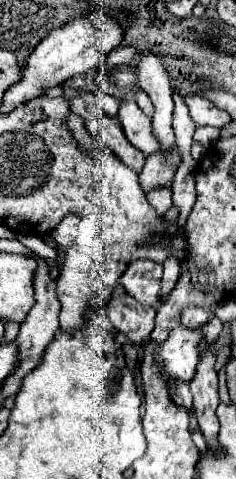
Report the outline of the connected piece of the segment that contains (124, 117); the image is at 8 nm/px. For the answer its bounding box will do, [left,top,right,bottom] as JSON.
[119,100,161,156]

